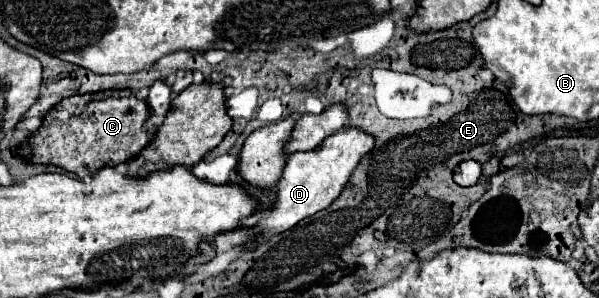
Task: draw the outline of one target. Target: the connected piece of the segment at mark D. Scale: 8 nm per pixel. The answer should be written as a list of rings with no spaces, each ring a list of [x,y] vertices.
[[[342,128],[340,132],[328,136],[318,148],[290,154],[286,170],[278,182],[278,198],[272,214],[254,226],[258,230],[258,236],[272,236],[290,230],[302,218],[328,208],[342,194],[342,188],[346,180],[350,180],[352,170],[358,166],[358,160],[362,160],[362,156],[366,156],[370,148],[374,148],[374,136],[362,132],[360,128]]]

